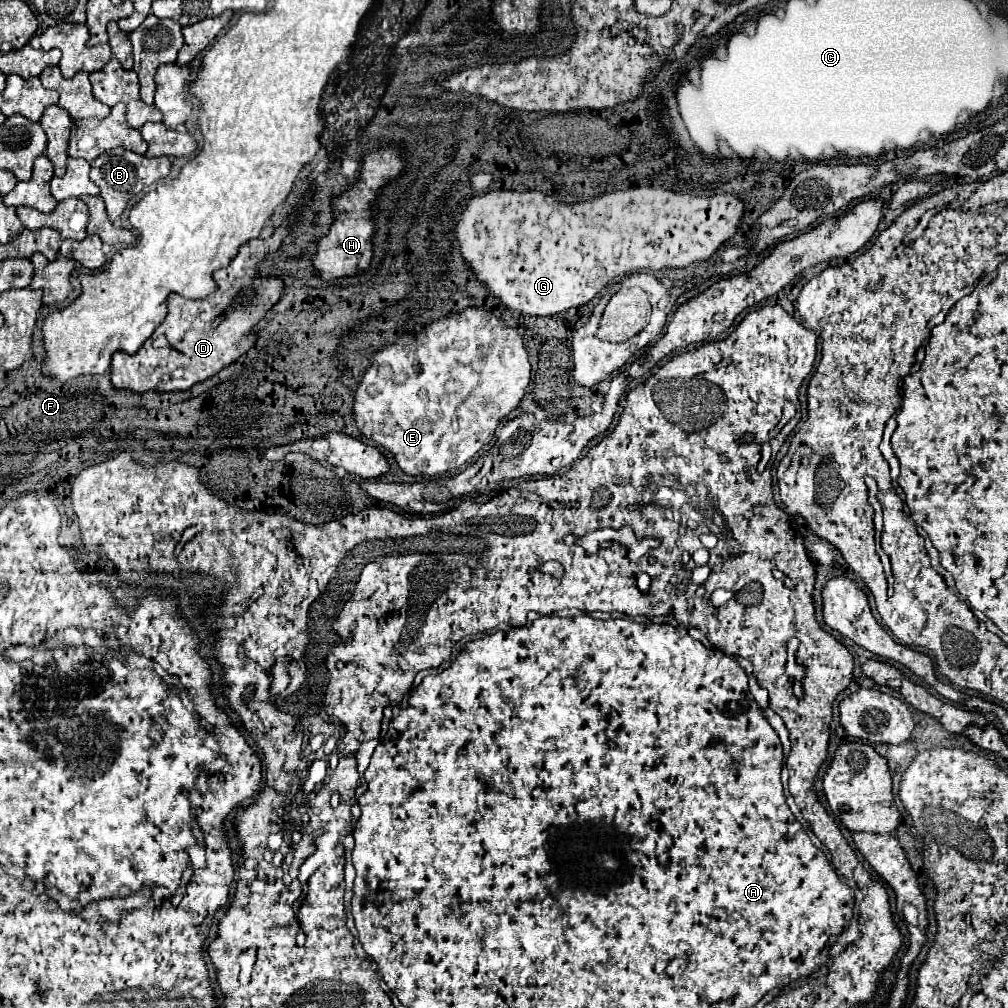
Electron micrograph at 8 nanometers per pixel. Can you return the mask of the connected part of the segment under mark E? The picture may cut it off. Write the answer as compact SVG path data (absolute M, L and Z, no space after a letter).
M464 308L462 312L452 312L450 316L432 322L426 330L422 330L420 334L406 334L400 340L396 340L394 344L386 346L384 350L376 352L372 366L364 372L364 378L356 390L356 402L354 402L354 418L356 418L356 426L358 430L370 438L372 442L376 442L378 446L390 450L398 462L398 466L412 476L438 476L438 474L446 474L446 472L454 472L464 468L494 436L498 424L512 412L518 408L520 400L526 394L530 382L530 362L528 362L528 354L524 348L522 338L518 336L518 332L510 326L506 326L498 316L482 310L482 308Z

